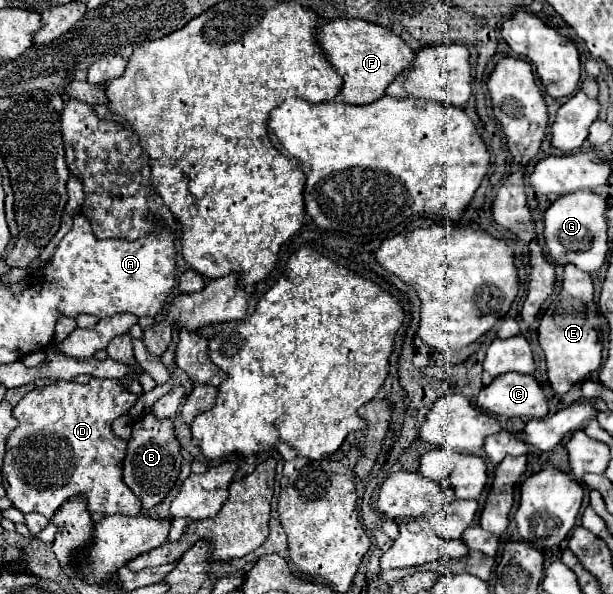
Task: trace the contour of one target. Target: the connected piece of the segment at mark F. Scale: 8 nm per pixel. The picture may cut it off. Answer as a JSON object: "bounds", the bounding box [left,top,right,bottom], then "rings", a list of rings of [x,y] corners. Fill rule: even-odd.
{"bounds":[315,20,415,104],"rings":[[[329,20],[317,28],[315,42],[323,50],[323,56],[343,78],[339,96],[345,104],[371,104],[379,100],[391,80],[395,80],[395,76],[415,58],[415,52],[399,36],[365,20]]]}

